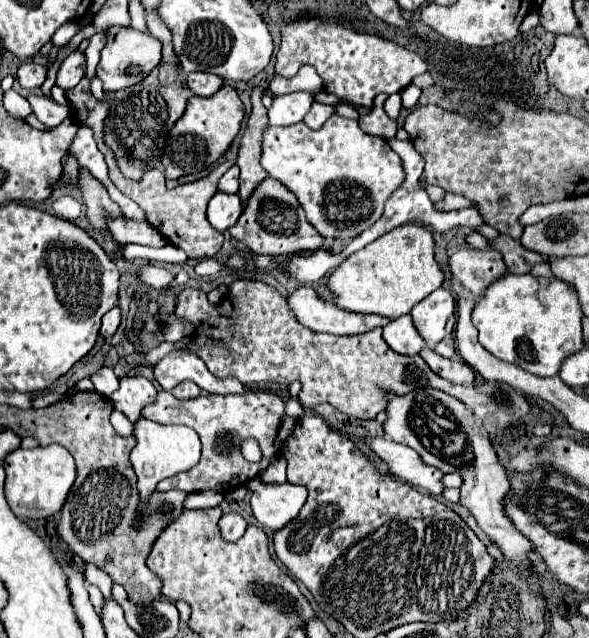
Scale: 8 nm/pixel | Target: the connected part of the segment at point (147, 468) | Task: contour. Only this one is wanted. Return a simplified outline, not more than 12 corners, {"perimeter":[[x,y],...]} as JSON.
{"perimeter":[[137,418],[131,464],[143,498],[199,462],[199,436]]}

